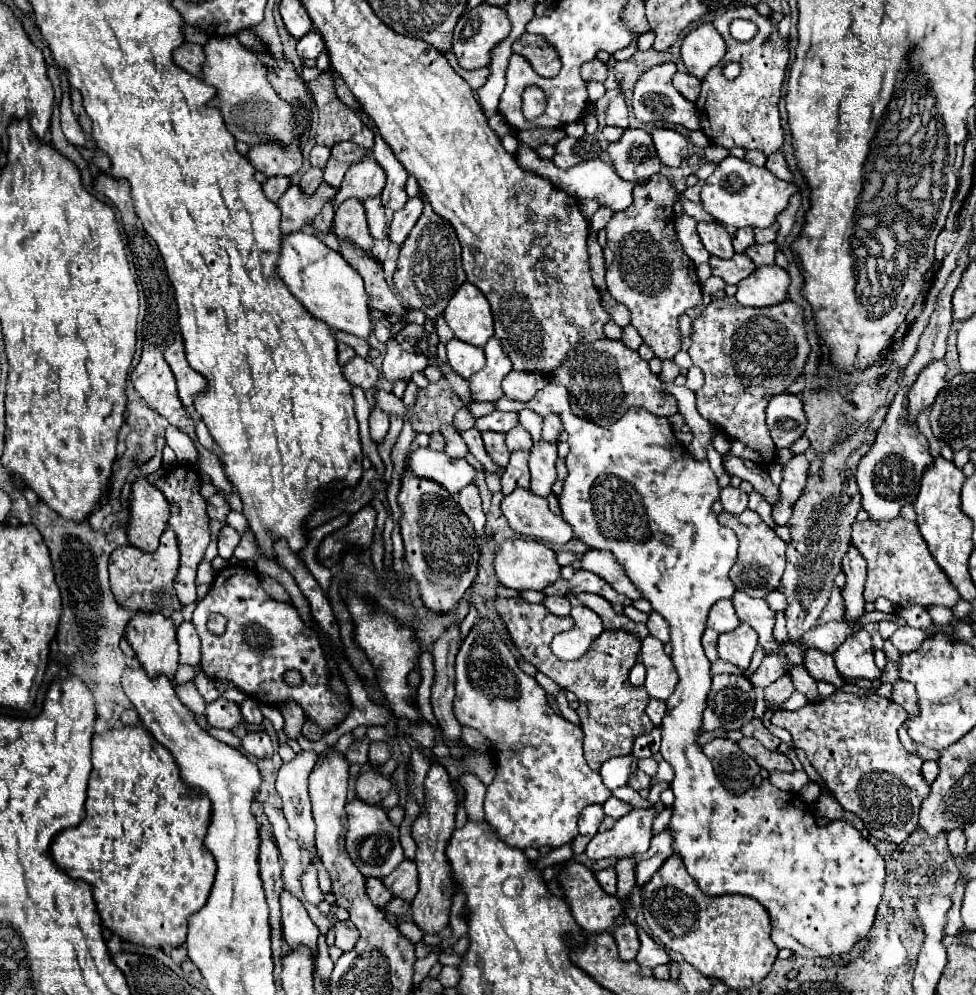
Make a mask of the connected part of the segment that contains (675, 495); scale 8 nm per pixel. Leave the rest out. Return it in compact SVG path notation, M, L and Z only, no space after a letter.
M553 382L539 390L525 406L542 417L557 414L569 434L567 442L571 450L565 460L569 476L559 494L565 522L571 524L575 536L587 546L613 552L631 582L641 590L643 598L647 598L653 610L671 626L671 658L679 672L679 684L667 700L667 714L661 724L661 754L675 770L675 802L669 822L675 852L685 860L687 872L695 878L701 892L709 896L747 894L749 898L755 898L771 916L771 940L777 948L787 948L801 958L851 952L875 922L875 912L885 890L885 858L845 820L817 826L815 816L799 794L783 792L767 780L763 780L761 786L751 786L745 794L731 794L723 788L711 760L699 746L707 692L713 682L711 662L701 648L701 634L707 628L711 606L735 594L729 570L737 560L739 548L735 532L721 526L711 512L711 504L719 498L715 472L707 460L695 460L689 456L689 452L675 440L667 418L657 418L641 408L633 408L615 424L603 428L575 416L569 408L567 390Z

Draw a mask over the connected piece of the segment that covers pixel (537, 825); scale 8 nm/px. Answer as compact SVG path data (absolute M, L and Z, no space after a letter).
M489 618L477 620L477 624L475 624L475 626L471 628L471 632L465 636L465 640L463 640L461 648L459 648L457 662L455 662L455 674L457 674L457 680L455 680L455 692L457 692L457 694L455 694L455 706L453 706L453 710L455 710L455 716L457 716L459 724L465 724L465 726L469 726L469 728L479 730L485 738L493 740L493 748L495 748L497 776L495 776L495 780L491 782L491 786L487 786L487 796L485 796L485 820L487 820L493 828L497 828L501 840L505 840L509 846L515 846L515 848L521 848L521 850L525 850L525 848L541 848L541 846L559 848L559 846L571 842L571 840L579 834L579 830L577 830L577 818L579 818L581 810L583 810L587 804L595 804L595 802L603 804L603 802L611 796L611 792L609 792L609 790L605 788L605 784L601 782L599 772L595 772L595 770L591 770L591 768L587 766L587 760L585 760L585 756L583 756L583 732L581 732L581 728L573 726L573 724L567 722L563 716L559 716L559 714L555 714L555 712L551 710L551 706L549 706L549 702L547 702L547 692L537 684L537 680L535 680L533 676L527 676L527 674L519 668L517 658L511 654L511 650L509 650L509 646L505 644L505 640L497 634L495 622L489 620Z

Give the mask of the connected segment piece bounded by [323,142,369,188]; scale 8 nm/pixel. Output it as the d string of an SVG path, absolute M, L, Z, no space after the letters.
M339 142L339 144L335 144L331 148L331 158L329 158L329 162L327 162L325 170L323 170L323 174L325 174L323 180L327 184L331 184L333 188L339 188L345 172L353 164L361 162L367 154L369 154L369 150L365 150L365 148L361 148L361 146L353 144L353 142Z

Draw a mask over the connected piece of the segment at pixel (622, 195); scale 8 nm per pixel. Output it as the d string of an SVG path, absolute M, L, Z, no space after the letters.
M519 146L517 150L517 162L523 170L527 172L533 172L533 174L539 174L543 178L547 178L551 184L555 184L557 188L561 188L563 192L567 192L569 196L573 198L591 198L591 200L597 200L601 206L609 206L613 212L621 212L625 210L633 198L631 198L631 190L637 184L645 184L649 182L649 178L639 180L639 182L625 182L621 176L617 176L615 168L609 164L609 162L603 162L603 160L589 160L589 162L583 162L583 164L577 164L575 168L567 170L567 172L561 172L561 168L557 168L551 160L543 160L537 156L537 152L529 146Z

